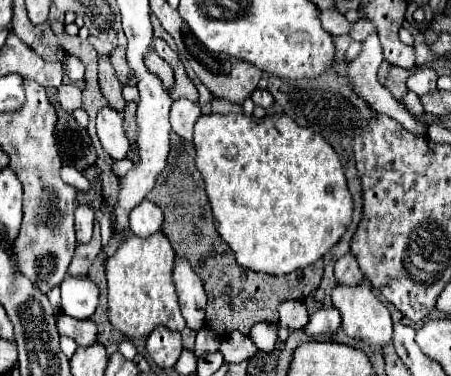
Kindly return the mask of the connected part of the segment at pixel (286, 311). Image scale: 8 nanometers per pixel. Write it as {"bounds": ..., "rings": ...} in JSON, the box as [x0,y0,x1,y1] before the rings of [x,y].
{"bounds":[279,301,309,329],"rings":[[[283,301],[279,305],[279,325],[287,329],[303,329],[309,321],[309,311],[303,307],[303,301]]]}

